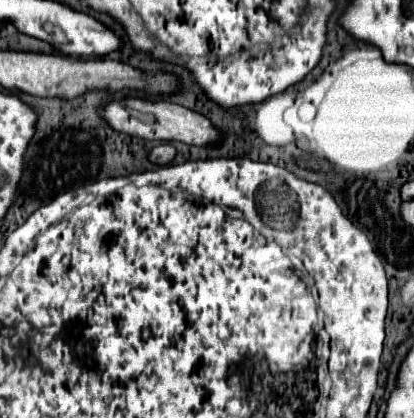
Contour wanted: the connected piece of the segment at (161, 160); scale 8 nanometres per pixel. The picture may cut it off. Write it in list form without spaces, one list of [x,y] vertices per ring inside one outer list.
[[[157,145],[151,149],[151,153],[147,155],[147,159],[153,165],[167,165],[171,159],[175,157],[175,147],[173,145]]]

